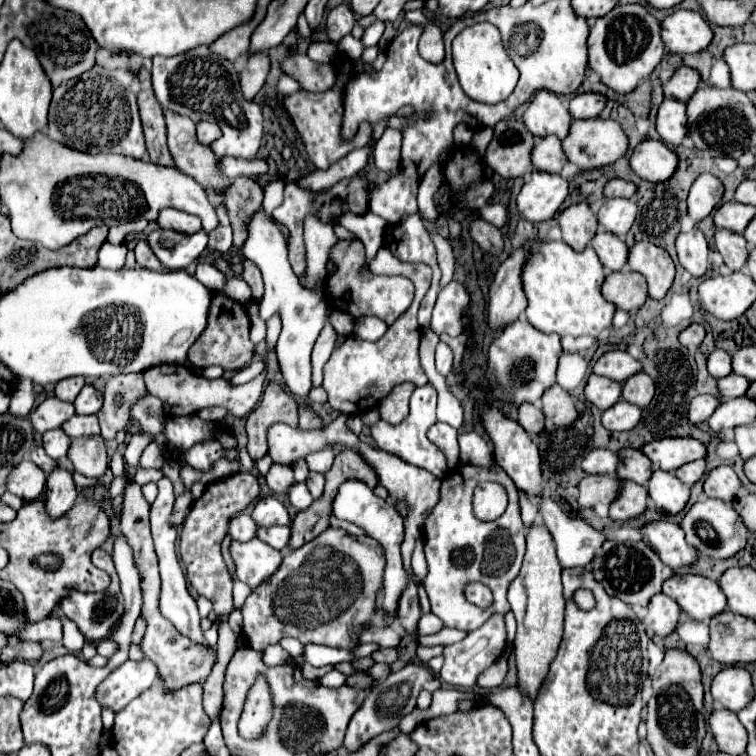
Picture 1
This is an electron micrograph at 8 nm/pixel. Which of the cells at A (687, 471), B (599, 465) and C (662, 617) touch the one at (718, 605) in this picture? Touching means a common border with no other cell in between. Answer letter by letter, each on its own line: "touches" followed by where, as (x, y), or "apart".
A: apart
B: apart
C: touches (672, 599)

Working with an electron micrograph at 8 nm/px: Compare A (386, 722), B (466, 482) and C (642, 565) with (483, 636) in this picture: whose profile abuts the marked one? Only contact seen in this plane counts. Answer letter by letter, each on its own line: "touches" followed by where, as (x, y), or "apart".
A: touches (441, 681)
B: touches (486, 620)
C: apart

